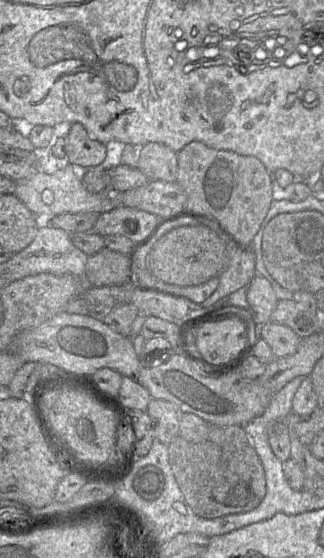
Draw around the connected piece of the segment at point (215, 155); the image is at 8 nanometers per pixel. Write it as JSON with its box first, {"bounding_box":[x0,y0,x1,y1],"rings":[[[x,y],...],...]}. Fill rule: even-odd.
{"bounding_box":[176,141,280,248],"rings":[[[193,141],[177,153],[178,171],[176,182],[184,190],[187,203],[186,211],[190,214],[202,215],[216,220],[220,227],[228,233],[241,247],[251,248],[254,237],[258,233],[271,203],[280,193],[276,189],[273,174],[263,163],[253,156],[239,155],[233,151],[216,150],[201,142]]]}

